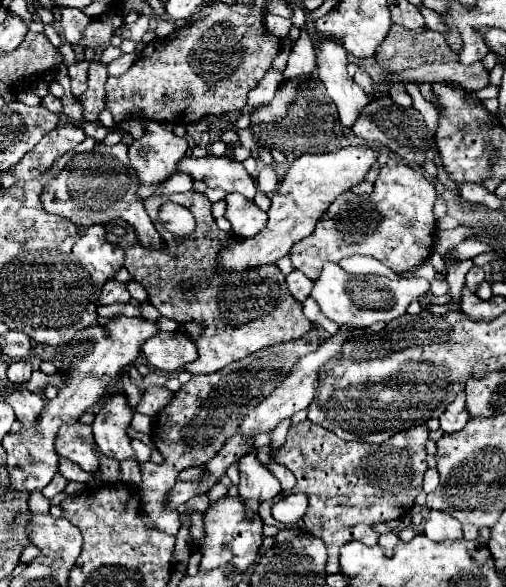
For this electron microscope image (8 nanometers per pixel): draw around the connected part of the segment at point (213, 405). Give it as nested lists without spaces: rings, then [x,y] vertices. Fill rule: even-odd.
[[[311,324],[311,330],[287,344],[275,344],[267,346],[239,362],[229,364],[227,368],[221,368],[215,374],[207,376],[191,376],[191,380],[181,386],[171,398],[171,402],[157,414],[155,424],[153,424],[153,442],[155,448],[163,454],[165,462],[161,466],[155,464],[143,464],[141,474],[143,482],[139,486],[143,510],[151,516],[155,526],[161,532],[177,536],[179,532],[179,512],[167,508],[167,492],[173,488],[175,478],[181,470],[193,468],[193,466],[203,466],[207,460],[211,460],[221,446],[235,436],[239,420],[257,404],[259,400],[259,390],[267,390],[271,394],[277,384],[281,384],[281,376],[289,374],[297,360],[321,344],[317,326]]]

